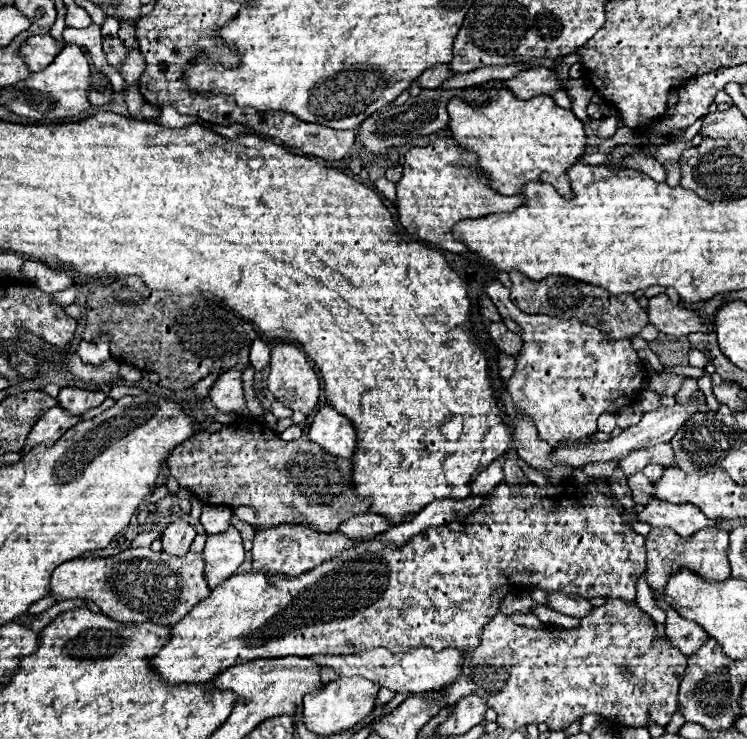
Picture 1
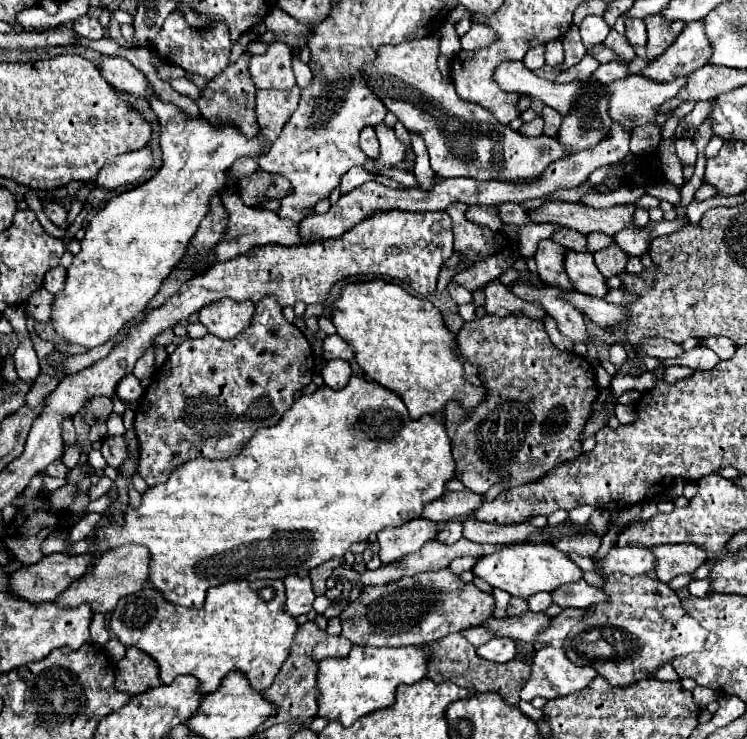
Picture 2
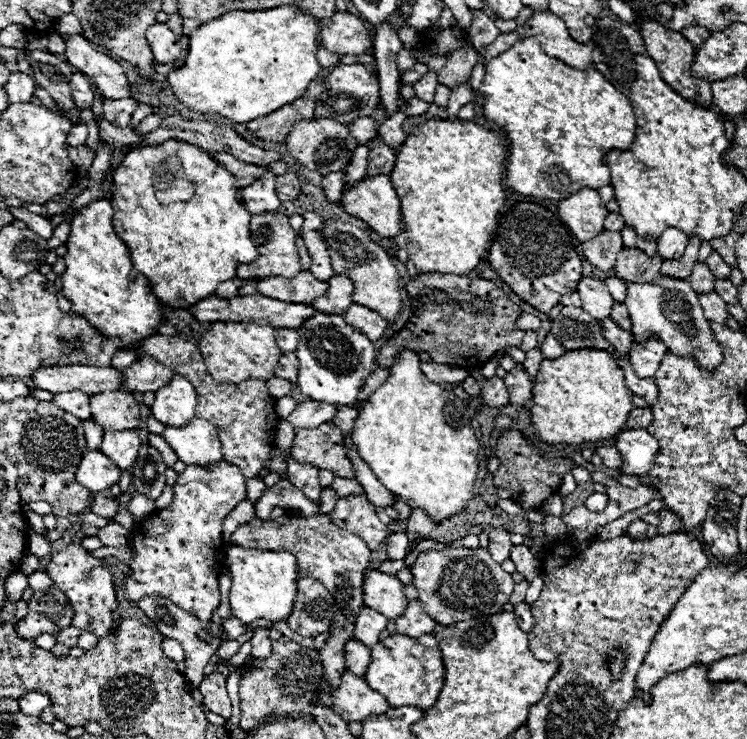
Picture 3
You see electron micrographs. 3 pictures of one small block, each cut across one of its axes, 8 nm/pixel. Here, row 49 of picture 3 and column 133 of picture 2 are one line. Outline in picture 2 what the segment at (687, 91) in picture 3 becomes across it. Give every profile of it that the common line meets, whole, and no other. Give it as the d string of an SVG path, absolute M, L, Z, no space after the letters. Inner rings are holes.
M134 646L126 650L126 656L116 666L116 690L128 692L128 694L140 694L148 688L160 686L158 678L158 666L154 658L148 658L142 650L136 650Z

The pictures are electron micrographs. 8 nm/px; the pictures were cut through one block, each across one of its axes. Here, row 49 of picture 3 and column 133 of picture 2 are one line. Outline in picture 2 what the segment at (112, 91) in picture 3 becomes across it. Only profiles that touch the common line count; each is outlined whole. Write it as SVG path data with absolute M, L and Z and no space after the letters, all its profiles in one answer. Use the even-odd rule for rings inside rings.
M102 56L100 58L100 72L102 76L116 88L140 98L148 100L148 80L146 76L134 68L126 58L118 56Z

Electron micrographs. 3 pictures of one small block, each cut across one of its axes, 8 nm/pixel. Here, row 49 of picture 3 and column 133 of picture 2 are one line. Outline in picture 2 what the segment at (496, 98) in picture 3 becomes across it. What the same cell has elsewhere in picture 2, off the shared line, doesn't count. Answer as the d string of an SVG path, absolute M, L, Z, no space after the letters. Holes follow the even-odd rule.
M352 376L346 388L332 390L328 386L320 386L316 392L300 396L288 414L280 418L280 422L272 428L260 428L250 442L242 448L242 452L236 458L226 460L188 460L182 466L178 466L166 484L152 486L142 494L142 504L138 510L126 506L124 508L124 524L108 524L96 530L96 538L104 540L108 548L116 548L120 544L142 544L150 550L150 582L154 588L158 588L168 602L178 606L190 606L190 608L202 608L206 590L212 586L218 586L228 580L262 580L262 578L286 578L290 576L290 568L306 568L312 570L320 566L322 562L338 556L342 558L352 544L366 542L370 534L378 534L382 528L388 526L402 526L404 522L410 522L412 518L422 516L422 510L428 502L440 498L446 492L446 484L454 478L454 458L450 452L450 438L444 430L444 422L438 416L422 416L418 420L412 420L406 416L406 408L402 408L402 400L390 392L388 388L380 386L374 380Z

